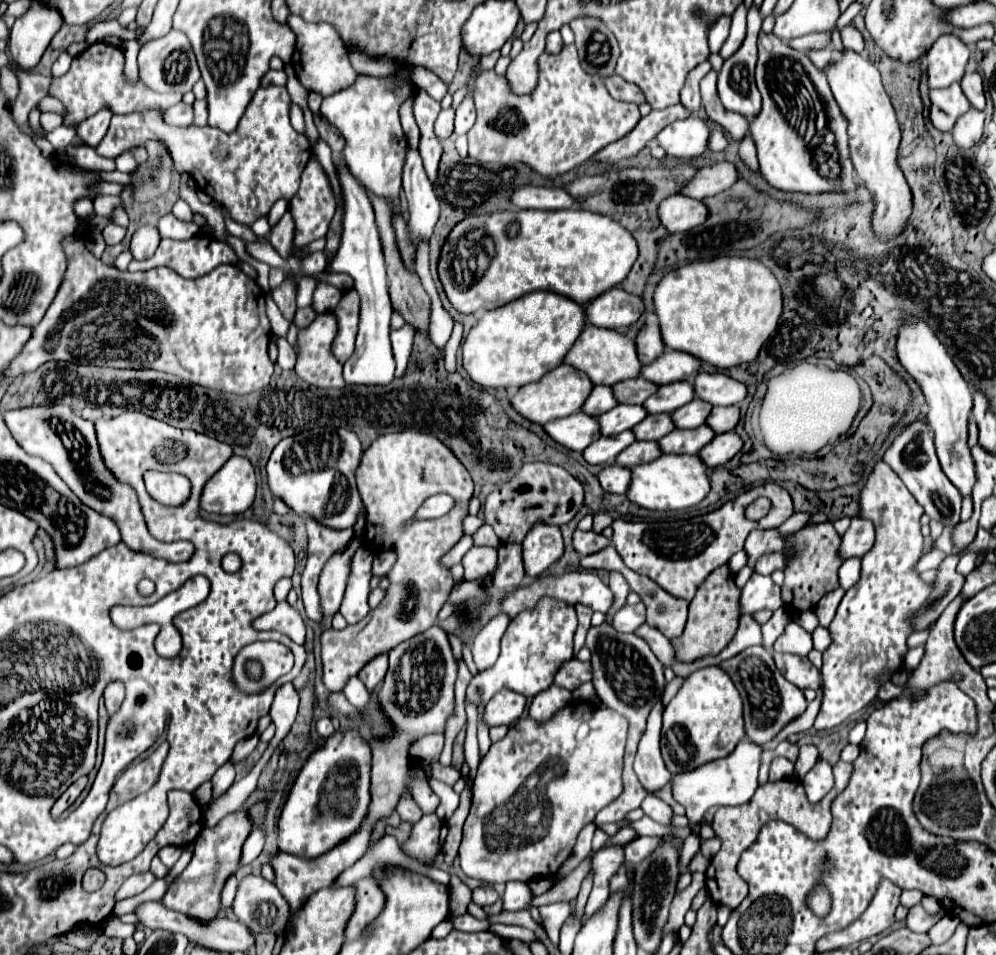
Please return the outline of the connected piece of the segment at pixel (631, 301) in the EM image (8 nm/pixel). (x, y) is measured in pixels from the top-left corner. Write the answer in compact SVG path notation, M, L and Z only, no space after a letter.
M612 288L606 294L586 306L586 318L590 324L600 328L620 328L634 324L644 314L642 296L624 292L622 288Z

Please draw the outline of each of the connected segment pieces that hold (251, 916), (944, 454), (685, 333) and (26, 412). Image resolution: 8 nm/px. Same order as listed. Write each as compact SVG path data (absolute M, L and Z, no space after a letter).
M248 874L238 884L232 912L254 932L274 932L280 936L286 930L290 906L272 882Z
M908 318L908 324L900 328L898 336L898 358L906 370L922 386L928 402L928 424L934 432L934 446L940 466L948 480L962 492L970 494L974 486L974 464L970 456L968 440L968 412L972 408L972 392L964 378L960 376L956 364L950 360L946 346L930 332L930 326L922 320Z
M720 256L670 270L656 286L654 306L666 348L688 352L718 368L732 368L756 360L760 348L778 326L784 308L784 294L778 278L762 262L744 256Z
M54 404L54 406L38 406L38 408L20 408L16 412L6 412L4 414L6 426L10 428L12 436L16 442L24 448L26 454L38 456L52 464L56 474L70 486L70 490L92 510L112 518L116 526L120 528L122 540L126 542L128 548L152 554L154 558L164 558L168 562L182 562L192 556L192 544L190 542L170 542L162 546L160 540L154 540L148 534L146 522L142 520L142 510L138 504L138 496L130 484L120 482L104 464L98 440L96 440L96 430L94 422L82 420L76 416L70 406Z

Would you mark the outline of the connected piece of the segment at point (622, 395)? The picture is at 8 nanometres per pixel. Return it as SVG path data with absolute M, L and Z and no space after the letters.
M640 376L634 380L624 380L622 384L614 384L612 388L620 404L644 404L644 400L658 390L658 384Z

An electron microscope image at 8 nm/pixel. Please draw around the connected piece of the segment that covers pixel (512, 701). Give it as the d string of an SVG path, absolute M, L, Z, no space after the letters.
M502 690L486 704L482 720L488 728L512 726L514 722L520 720L524 708L526 708L526 698L522 694Z

